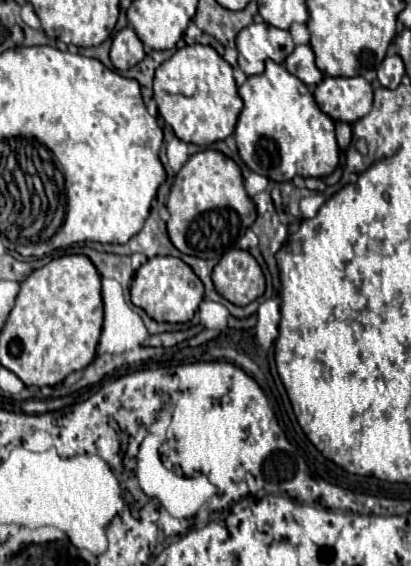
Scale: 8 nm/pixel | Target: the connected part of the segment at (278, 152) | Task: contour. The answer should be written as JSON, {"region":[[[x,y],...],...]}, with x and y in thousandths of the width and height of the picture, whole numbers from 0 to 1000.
{"region":[[[647,108],[647,125],[637,133],[613,133],[599,140],[599,147],[579,157],[579,168],[594,178],[594,193],[579,207],[569,246],[579,256],[579,270],[589,284],[618,302],[633,306],[662,320],[710,320],[720,309],[730,313],[798,313],[813,306],[827,284],[827,267],[813,239],[813,214],[774,193],[774,182],[764,178],[764,168],[749,161],[749,154],[701,129],[691,115],[676,115],[667,108]]]}

